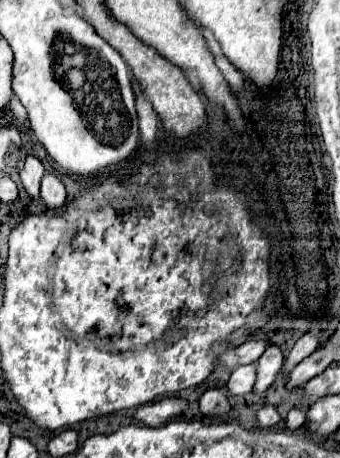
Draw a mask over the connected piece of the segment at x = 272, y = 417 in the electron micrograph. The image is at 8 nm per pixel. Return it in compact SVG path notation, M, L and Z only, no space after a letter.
M263 406L257 412L257 422L259 422L259 428L271 428L271 426L281 422L281 416L279 416L275 406Z

